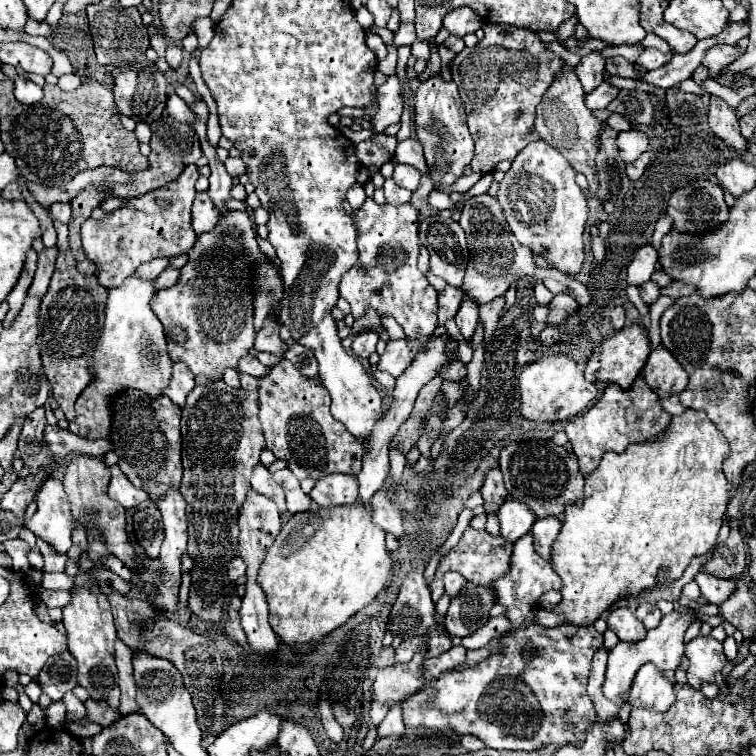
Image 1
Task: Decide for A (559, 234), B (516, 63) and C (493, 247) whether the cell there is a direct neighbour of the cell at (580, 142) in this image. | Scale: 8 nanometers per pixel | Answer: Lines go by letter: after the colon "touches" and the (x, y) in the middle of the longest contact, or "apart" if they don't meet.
A: touches (560, 153)
B: touches (541, 101)
C: apart

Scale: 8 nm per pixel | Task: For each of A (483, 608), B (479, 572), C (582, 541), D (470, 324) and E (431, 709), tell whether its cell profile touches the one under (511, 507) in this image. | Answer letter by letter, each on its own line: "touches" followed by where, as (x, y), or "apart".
A: apart
B: touches (506, 539)
C: apart
D: apart
E: touches (521, 537)

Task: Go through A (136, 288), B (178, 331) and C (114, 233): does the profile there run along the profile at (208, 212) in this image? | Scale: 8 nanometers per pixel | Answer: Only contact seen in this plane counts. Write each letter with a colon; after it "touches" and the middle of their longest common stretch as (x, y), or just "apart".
A: apart
B: touches (212, 230)
C: touches (191, 216)

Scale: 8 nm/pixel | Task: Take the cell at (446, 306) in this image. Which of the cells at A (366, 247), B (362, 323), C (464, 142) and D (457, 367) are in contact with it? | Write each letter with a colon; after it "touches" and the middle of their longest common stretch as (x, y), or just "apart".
A: touches (436, 311)
B: apart
C: apart
D: apart

